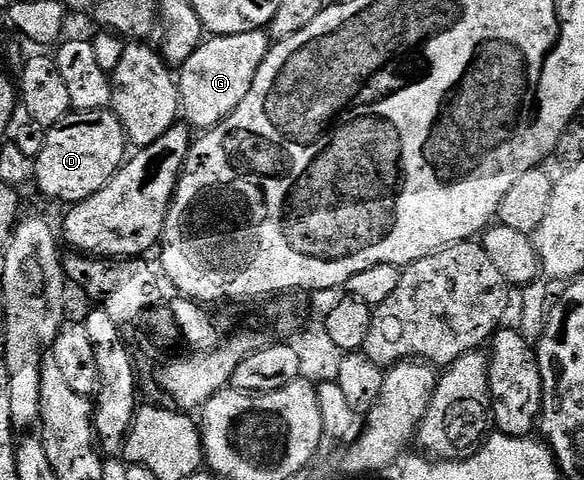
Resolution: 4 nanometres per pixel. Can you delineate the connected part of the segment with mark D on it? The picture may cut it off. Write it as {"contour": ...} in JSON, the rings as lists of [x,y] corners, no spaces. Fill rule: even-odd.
{"contour":[[[111,109],[72,110],[61,122],[47,127],[42,150],[34,157],[34,185],[48,198],[72,198],[81,200],[98,192],[114,176],[126,161],[126,135],[124,126]]]}

